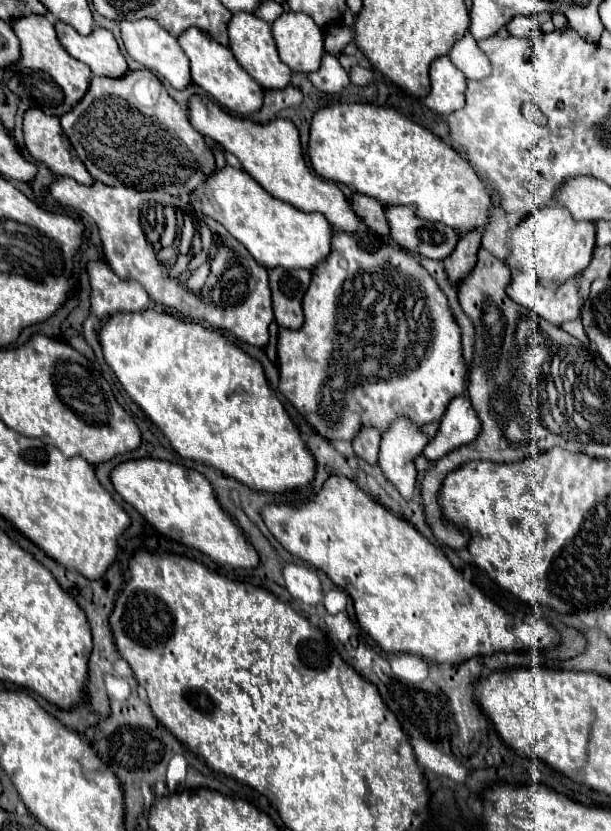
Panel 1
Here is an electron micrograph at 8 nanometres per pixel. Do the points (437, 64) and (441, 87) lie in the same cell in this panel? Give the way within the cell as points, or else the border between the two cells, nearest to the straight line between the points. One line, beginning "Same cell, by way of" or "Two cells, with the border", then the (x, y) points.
Same cell, by way of (440, 76)

